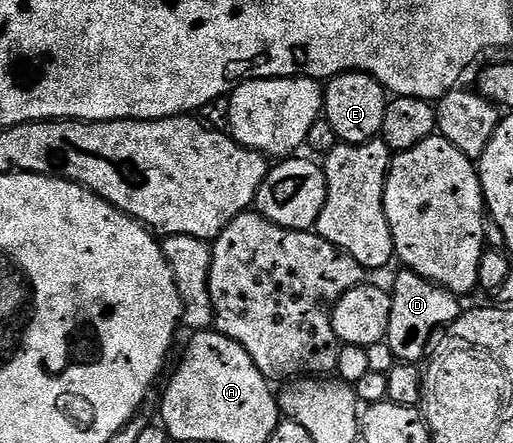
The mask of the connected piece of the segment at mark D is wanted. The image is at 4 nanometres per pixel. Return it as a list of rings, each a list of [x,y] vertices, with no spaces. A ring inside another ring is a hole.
[[[402,269],[399,272],[390,291],[392,313],[388,317],[384,342],[391,347],[395,360],[421,364],[427,358],[428,348],[435,336],[451,323],[456,322],[459,315],[463,314],[464,307],[458,304],[461,303],[459,296],[445,291],[432,280],[425,279],[423,275],[418,275],[409,269]],[[430,338],[432,338],[431,343]],[[426,346],[428,346],[427,351]]]

